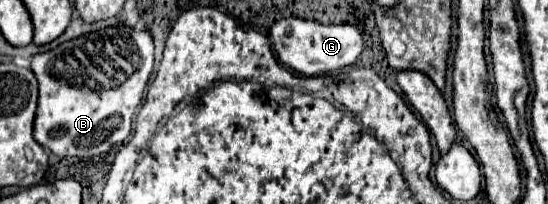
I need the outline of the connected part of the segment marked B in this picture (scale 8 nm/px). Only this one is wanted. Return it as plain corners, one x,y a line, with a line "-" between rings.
109,26
109,28
103,28
103,30
91,32
91,34
79,36
75,40
63,42
63,44
59,44
57,48
53,48
49,52
35,54
31,58
31,70
33,70
33,74
35,74
37,82
39,82
39,102
37,102
37,114
35,114
35,124
33,124
33,138
35,138
35,142
39,142
43,148
47,148
49,152
53,152
59,158
79,158
79,160
87,160
87,158
101,156
101,154
109,152
111,146
121,144
131,134
131,118
133,118
133,112
139,106
139,102
143,98
143,90
145,90
145,86
149,82
149,76
153,72
153,38
151,38
151,34
147,30
139,32
139,30
133,30
129,26

